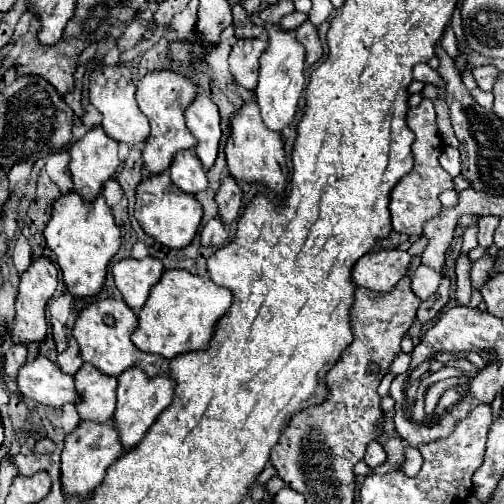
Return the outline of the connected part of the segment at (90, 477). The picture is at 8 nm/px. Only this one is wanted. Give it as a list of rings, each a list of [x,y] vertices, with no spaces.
[[[83,420],[67,438],[61,452],[61,482],[67,494],[87,496],[105,476],[107,468],[123,454],[123,444],[119,442],[119,428],[113,420],[97,424],[93,420]]]

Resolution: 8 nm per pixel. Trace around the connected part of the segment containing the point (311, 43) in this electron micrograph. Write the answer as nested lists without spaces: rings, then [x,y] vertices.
[[[305,20],[297,30],[295,30],[295,36],[297,40],[305,46],[307,50],[307,64],[315,64],[323,58],[323,44],[319,40],[319,34],[317,34],[317,26],[313,26],[309,20]]]

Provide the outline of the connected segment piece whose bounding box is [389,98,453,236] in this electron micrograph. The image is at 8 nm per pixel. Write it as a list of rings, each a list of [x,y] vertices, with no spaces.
[[[423,98],[423,102],[419,106],[409,108],[407,124],[415,132],[415,142],[413,142],[415,166],[393,188],[389,210],[391,210],[391,224],[393,224],[395,232],[407,234],[407,236],[419,236],[423,232],[423,224],[427,220],[431,220],[431,216],[437,216],[441,212],[443,206],[439,202],[439,194],[453,188],[453,178],[439,164],[439,154],[441,154],[441,148],[443,148],[443,140],[441,140],[439,130],[437,130],[433,102]]]

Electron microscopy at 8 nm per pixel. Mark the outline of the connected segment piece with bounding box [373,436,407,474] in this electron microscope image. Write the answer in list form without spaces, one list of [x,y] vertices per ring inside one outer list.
[[[399,436],[383,442],[383,450],[387,454],[387,460],[385,460],[385,464],[373,468],[373,474],[387,474],[387,472],[401,470],[403,462],[405,462],[405,448],[407,448],[407,440],[403,442],[403,438],[399,438]]]

